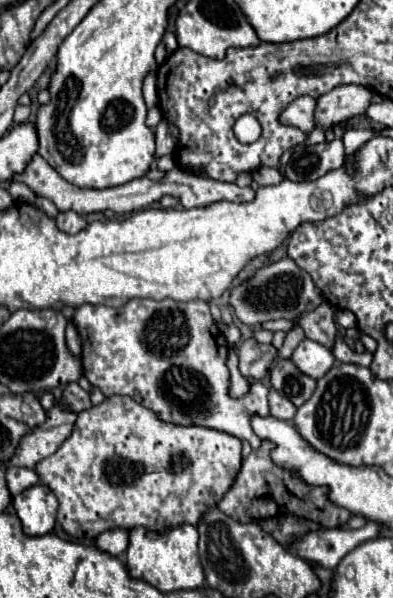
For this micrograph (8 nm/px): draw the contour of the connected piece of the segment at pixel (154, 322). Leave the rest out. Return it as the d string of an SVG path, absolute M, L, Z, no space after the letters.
M132 298L120 308L82 304L74 310L72 322L82 340L82 364L84 376L92 386L98 386L104 396L130 396L134 402L150 408L158 420L176 426L204 426L226 432L238 440L248 440L252 448L260 446L260 438L250 428L252 416L268 416L268 388L256 382L256 390L250 390L242 398L230 396L230 372L226 366L228 344L220 334L210 308L204 300L176 302L170 298Z

